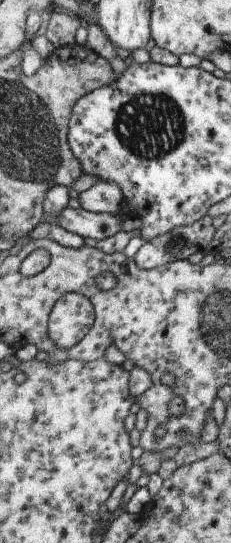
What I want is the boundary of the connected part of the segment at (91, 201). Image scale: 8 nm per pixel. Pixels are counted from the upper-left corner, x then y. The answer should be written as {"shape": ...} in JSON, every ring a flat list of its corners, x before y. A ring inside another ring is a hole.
{"shape":[[97,181,93,187,77,195,81,209,97,215,115,215,123,209,123,193,117,185]]}

